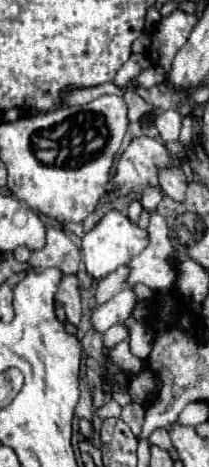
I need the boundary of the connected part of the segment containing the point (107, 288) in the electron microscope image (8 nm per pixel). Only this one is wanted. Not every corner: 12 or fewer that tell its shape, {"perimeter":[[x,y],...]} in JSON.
{"perimeter":[[128,267],[100,279],[96,303],[102,305],[120,293],[128,277]]}

